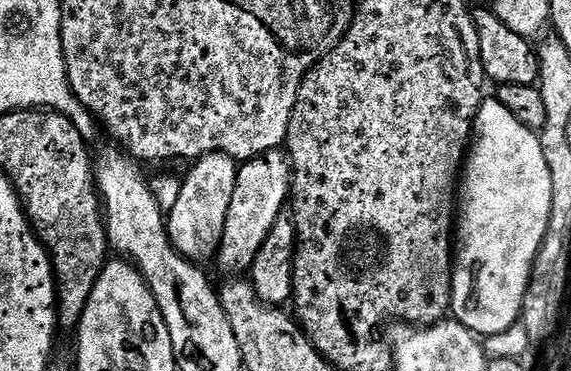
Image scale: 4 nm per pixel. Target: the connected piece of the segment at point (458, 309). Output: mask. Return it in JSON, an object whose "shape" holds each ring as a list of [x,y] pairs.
{"shape":[[[487,96],[479,103],[479,111],[475,117],[473,127],[473,141],[465,154],[465,161],[461,167],[461,181],[457,186],[457,237],[453,242],[453,269],[451,271],[451,308],[450,313],[454,321],[459,322],[465,328],[469,328],[472,334],[503,334],[511,325],[520,321],[522,304],[525,300],[526,288],[530,282],[531,267],[542,246],[544,236],[548,232],[549,215],[553,208],[553,180],[549,177],[549,164],[545,161],[545,152],[541,152],[541,140],[536,131],[530,130],[513,112],[501,104],[498,97]]]}

